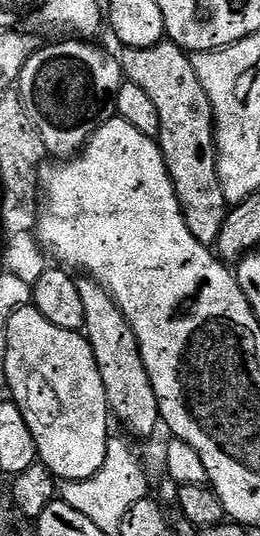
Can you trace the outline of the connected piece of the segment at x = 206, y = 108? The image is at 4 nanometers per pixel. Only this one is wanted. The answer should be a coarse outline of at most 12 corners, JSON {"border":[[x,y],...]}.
{"border":[[172,41],[126,47],[156,140],[195,241],[229,216],[213,106]]}

